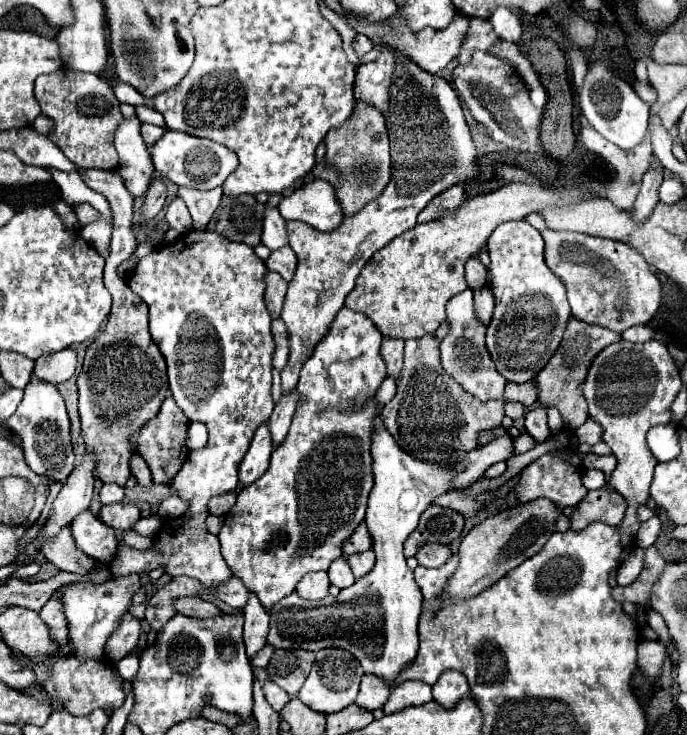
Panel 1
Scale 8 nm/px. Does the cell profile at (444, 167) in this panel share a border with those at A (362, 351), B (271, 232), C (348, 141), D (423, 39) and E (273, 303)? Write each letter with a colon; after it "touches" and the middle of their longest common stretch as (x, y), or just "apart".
A: touches (315, 346)
B: touches (286, 232)
C: touches (389, 155)
D: touches (409, 57)
E: touches (284, 299)

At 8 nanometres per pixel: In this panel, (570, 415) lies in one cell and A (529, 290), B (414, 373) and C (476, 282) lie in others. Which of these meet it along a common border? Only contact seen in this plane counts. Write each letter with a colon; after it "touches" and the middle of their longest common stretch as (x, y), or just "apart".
A: touches (556, 349)
B: touches (536, 390)
C: apart

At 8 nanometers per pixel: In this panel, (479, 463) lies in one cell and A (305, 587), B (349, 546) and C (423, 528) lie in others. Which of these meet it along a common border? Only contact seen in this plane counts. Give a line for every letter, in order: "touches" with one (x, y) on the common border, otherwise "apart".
A: touches (309, 598)
B: touches (369, 533)
C: touches (414, 529)

